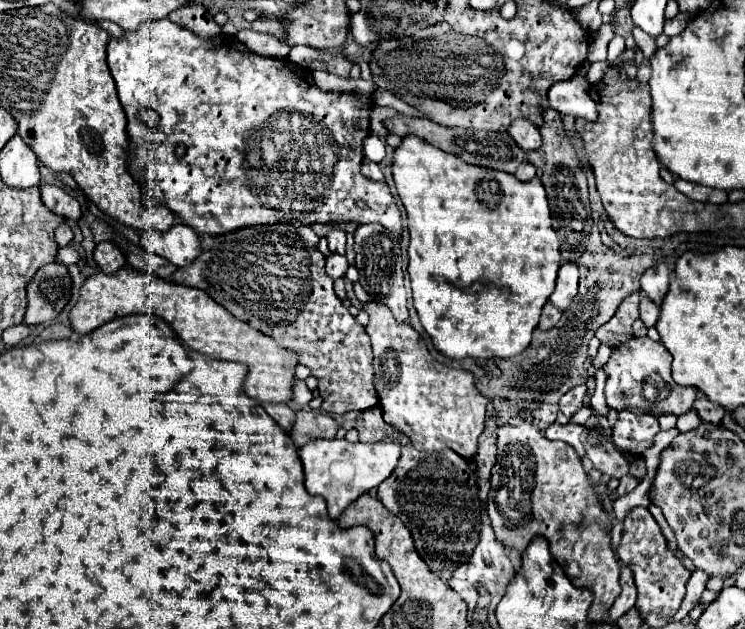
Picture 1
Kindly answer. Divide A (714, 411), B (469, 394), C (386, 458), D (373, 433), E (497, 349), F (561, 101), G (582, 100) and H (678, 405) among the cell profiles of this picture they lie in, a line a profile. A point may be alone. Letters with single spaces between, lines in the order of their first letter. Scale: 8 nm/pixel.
A
B
C
D
E
F G
H

